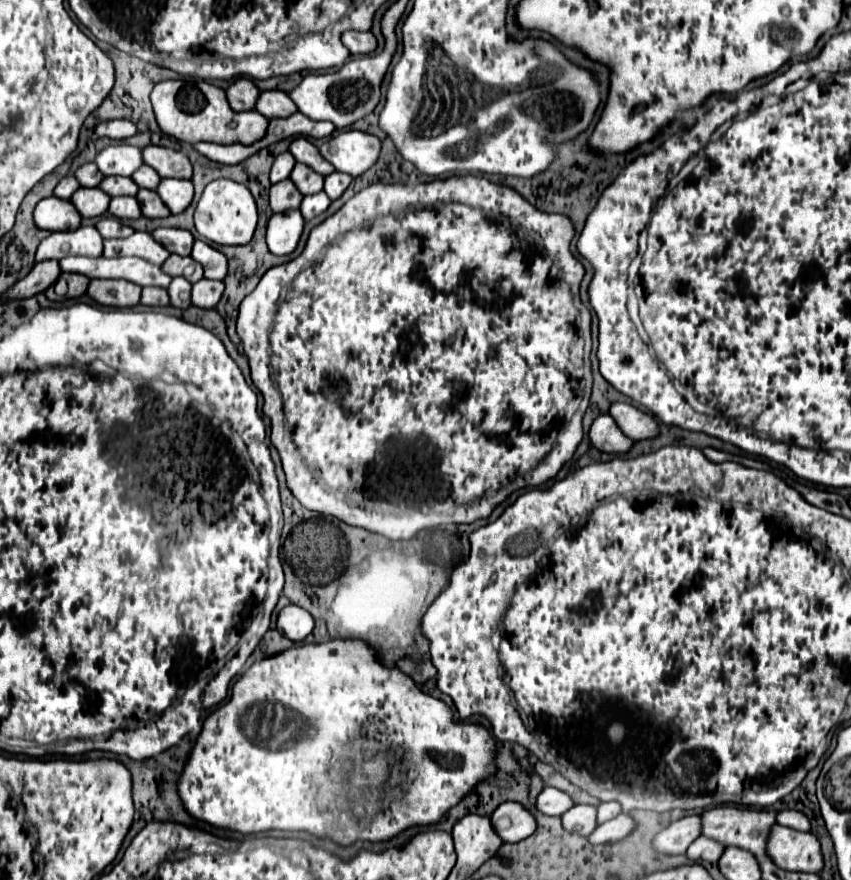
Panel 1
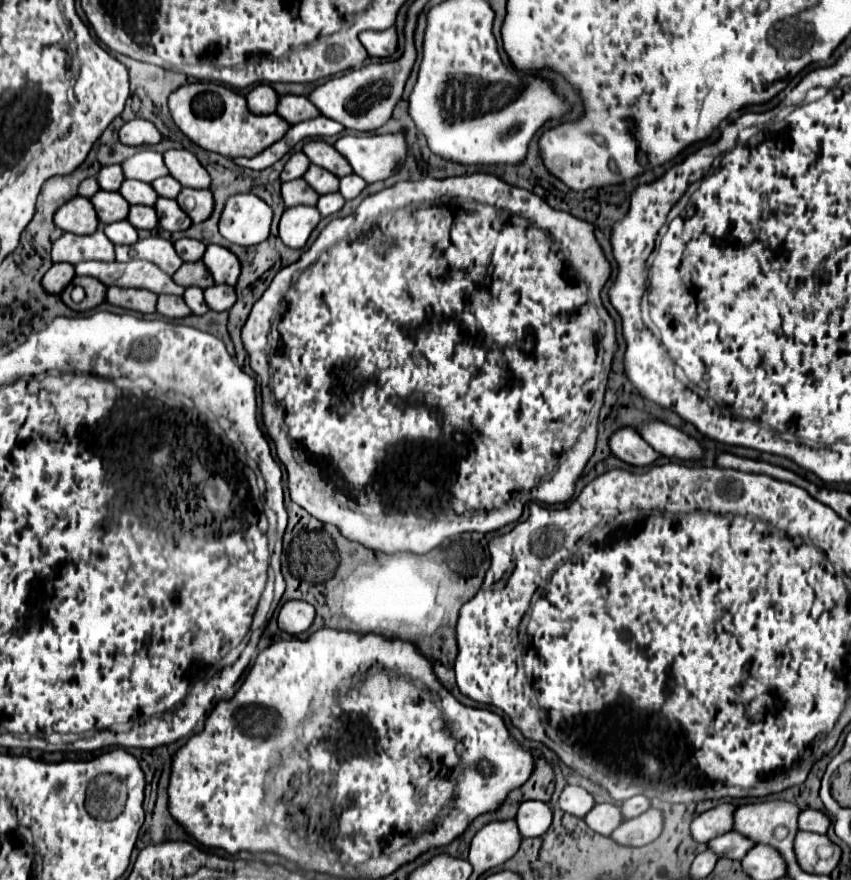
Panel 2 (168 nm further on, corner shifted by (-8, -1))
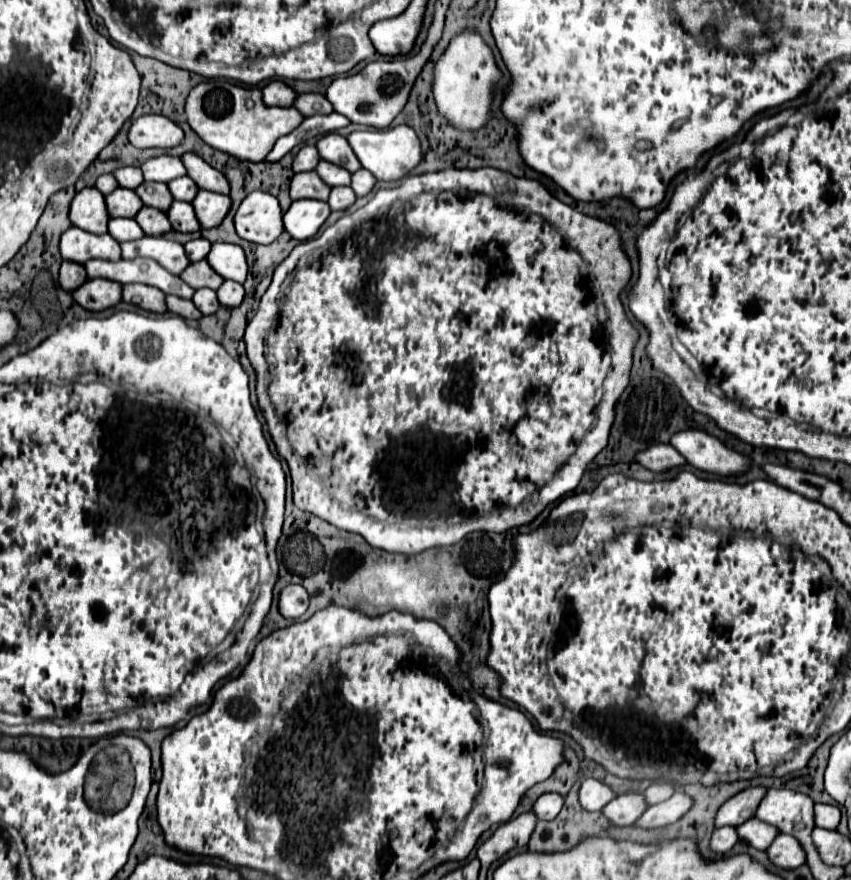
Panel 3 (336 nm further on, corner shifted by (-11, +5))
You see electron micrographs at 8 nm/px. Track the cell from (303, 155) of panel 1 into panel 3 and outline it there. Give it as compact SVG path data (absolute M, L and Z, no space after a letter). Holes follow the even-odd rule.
M326 134L316 142L316 148L320 152L320 156L332 164L338 164L350 172L356 172L362 168L362 164L358 162L356 154L352 152L348 140L340 134Z

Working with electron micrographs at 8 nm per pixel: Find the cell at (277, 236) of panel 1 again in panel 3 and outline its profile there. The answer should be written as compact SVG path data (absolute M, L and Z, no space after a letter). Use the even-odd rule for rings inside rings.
M296 200L284 214L286 232L304 242L310 240L330 216L330 206L322 200Z

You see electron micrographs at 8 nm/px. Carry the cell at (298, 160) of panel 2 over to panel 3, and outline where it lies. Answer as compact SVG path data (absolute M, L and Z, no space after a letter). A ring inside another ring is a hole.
M302 146L294 158L292 170L294 172L308 172L308 170L314 170L318 166L318 162L320 162L320 154L318 154L316 146Z

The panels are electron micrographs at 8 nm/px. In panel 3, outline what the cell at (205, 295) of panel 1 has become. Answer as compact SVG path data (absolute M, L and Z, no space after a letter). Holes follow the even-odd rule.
M226 280L220 288L218 288L218 300L222 306L226 308L236 308L242 304L244 298L244 288L242 284L234 282L234 280Z

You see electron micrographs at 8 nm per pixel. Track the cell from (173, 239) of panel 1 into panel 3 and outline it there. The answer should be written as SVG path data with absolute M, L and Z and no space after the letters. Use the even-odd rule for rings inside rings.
M200 238L200 240L192 240L188 244L184 244L186 248L186 254L190 258L190 262L198 262L198 260L204 260L208 256L208 250L210 250L210 242Z

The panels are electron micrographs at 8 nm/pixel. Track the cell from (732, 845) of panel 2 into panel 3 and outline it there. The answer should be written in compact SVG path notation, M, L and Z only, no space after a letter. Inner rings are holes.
M750 818L748 822L740 824L736 830L738 830L738 836L742 842L746 842L758 850L766 850L774 842L776 834L780 834L776 828L772 828L766 822L760 822L758 818Z

